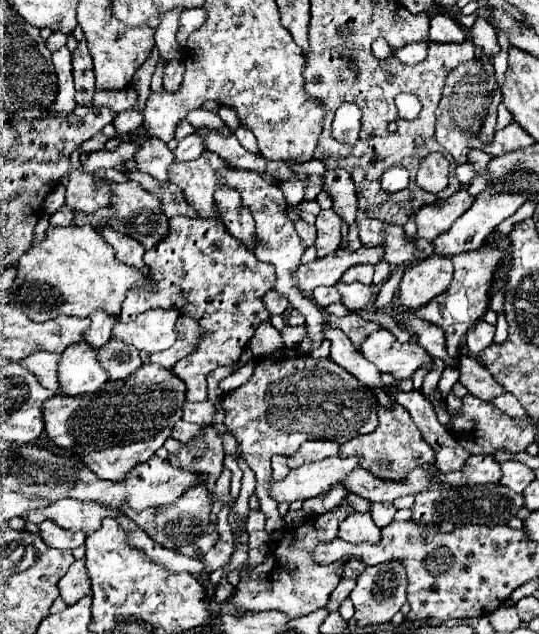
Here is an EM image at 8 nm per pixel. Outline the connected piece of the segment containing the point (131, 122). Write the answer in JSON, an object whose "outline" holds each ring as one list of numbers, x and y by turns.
{"outline":[[134,108,118,112,118,116,114,118,114,124,116,124,118,134,134,132,134,130,138,130,142,126,142,114,138,110,134,110]]}

